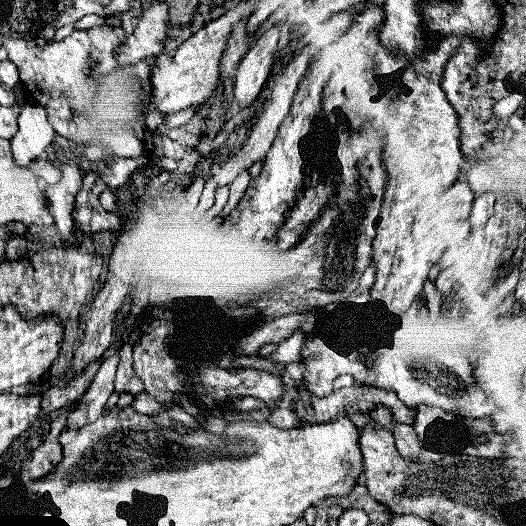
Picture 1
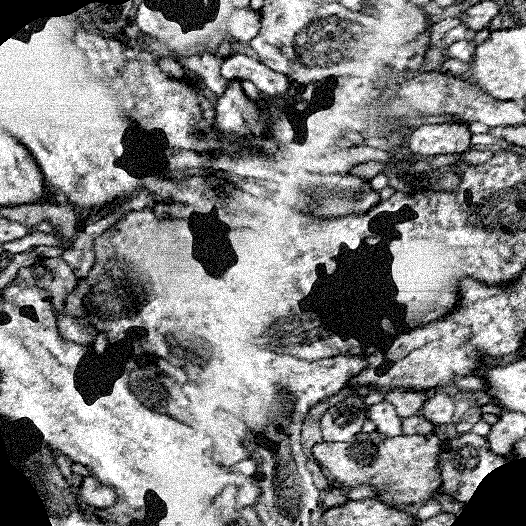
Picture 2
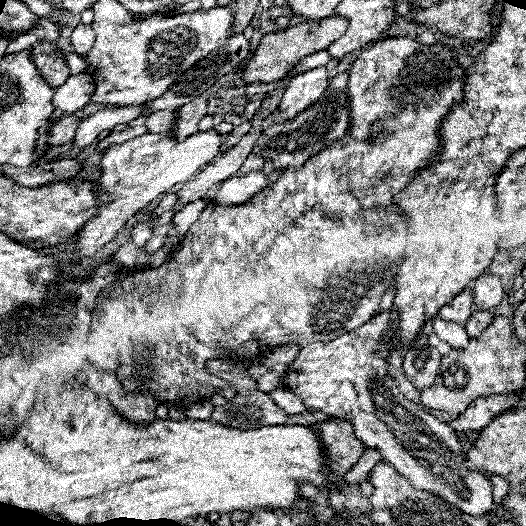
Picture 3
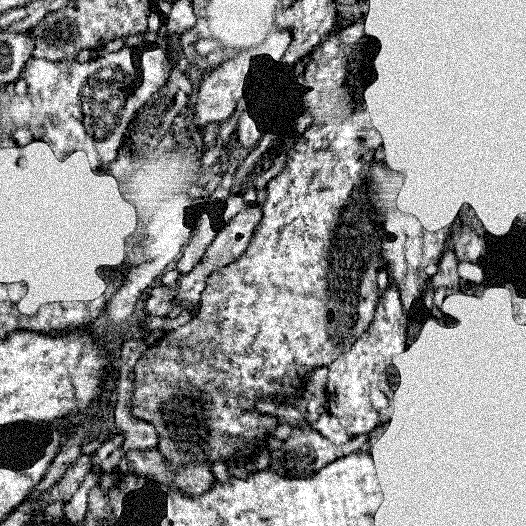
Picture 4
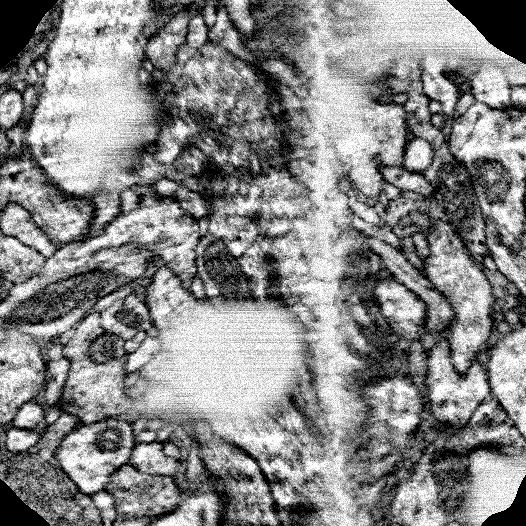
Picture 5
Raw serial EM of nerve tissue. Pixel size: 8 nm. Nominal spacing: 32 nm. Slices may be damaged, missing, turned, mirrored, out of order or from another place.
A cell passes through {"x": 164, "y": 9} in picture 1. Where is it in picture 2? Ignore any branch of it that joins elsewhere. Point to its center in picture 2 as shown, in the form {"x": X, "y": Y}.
{"x": 477, "y": 17}

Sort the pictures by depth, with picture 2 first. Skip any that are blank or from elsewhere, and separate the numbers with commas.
2, 4, 3, 5, 1

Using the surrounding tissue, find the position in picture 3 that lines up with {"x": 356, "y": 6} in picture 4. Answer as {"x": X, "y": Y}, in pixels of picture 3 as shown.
{"x": 414, "y": 21}

